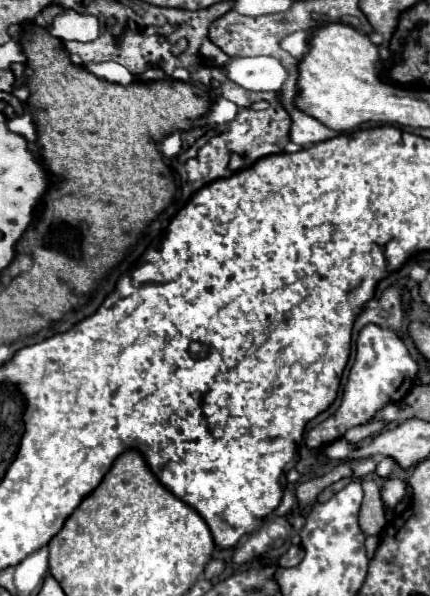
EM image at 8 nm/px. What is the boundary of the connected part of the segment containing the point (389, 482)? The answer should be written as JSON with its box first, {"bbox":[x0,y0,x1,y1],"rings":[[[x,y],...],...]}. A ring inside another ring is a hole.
{"bbox":[380,477,405,507],"rings":[[[389,477],[380,488],[381,500],[384,506],[395,507],[405,494],[405,483],[401,479]]]}

